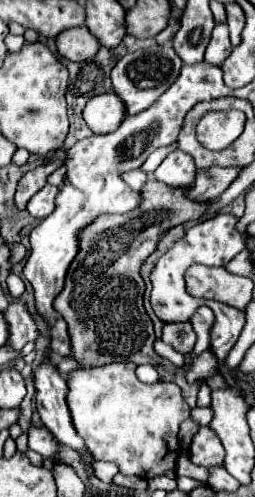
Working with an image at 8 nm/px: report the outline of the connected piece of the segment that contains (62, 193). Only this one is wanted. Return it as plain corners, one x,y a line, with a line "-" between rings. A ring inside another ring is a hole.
206,61
198,65
184,65
178,81
150,107
146,113
138,113
138,117
126,117
122,125
108,135
90,135
86,139
76,141
66,151
66,177
56,197
56,209
50,217
42,219
30,233
32,253
24,265
24,275
32,283
36,291
36,307
46,319
48,325
56,321
56,311
52,307
54,297
64,287
64,277
68,273
70,263
78,255
78,233
94,221
94,217
106,213
128,213
138,207
142,201
138,191
132,191
122,175
132,169
140,169
148,155
164,145
176,141
180,127
188,109
192,109
200,101
212,101
224,95
232,95
230,89
222,81
222,69
208,65

